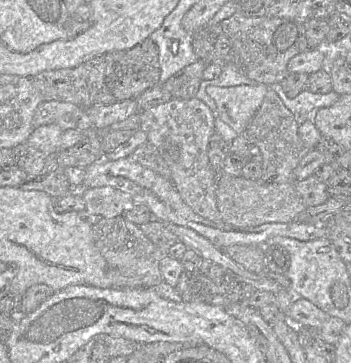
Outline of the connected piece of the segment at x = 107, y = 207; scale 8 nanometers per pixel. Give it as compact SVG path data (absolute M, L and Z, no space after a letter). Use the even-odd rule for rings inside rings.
M109 186L87 188L82 198L88 213L107 219L123 216L136 205L129 194Z

